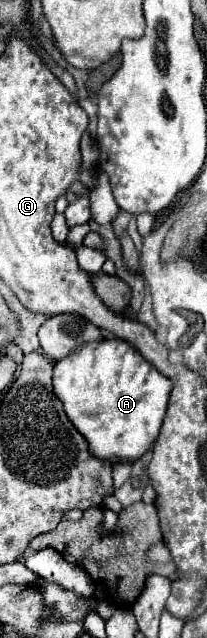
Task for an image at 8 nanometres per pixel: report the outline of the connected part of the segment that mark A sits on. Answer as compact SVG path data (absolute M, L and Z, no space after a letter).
M103 339L97 343L81 345L79 349L73 349L65 359L61 359L55 365L53 389L57 397L63 401L69 421L85 437L91 455L111 463L129 463L141 459L155 445L173 383L167 377L163 377L163 373L159 373L149 361L145 361L141 353L127 341Z

